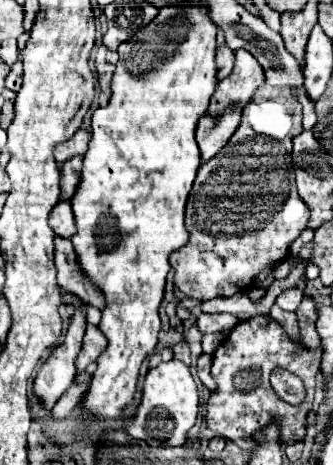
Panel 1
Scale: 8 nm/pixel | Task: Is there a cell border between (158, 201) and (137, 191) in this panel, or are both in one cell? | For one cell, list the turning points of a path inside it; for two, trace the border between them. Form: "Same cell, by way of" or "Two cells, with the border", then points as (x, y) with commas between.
Same cell, by way of (144, 205)

